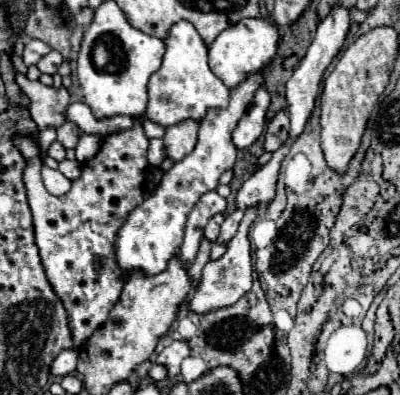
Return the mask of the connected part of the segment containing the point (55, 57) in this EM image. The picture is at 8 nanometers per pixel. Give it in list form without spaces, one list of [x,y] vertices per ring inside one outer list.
[[[51,50],[47,56],[43,56],[39,62],[37,62],[37,68],[45,74],[55,74],[59,64],[63,62],[63,56],[57,52],[57,50]]]

